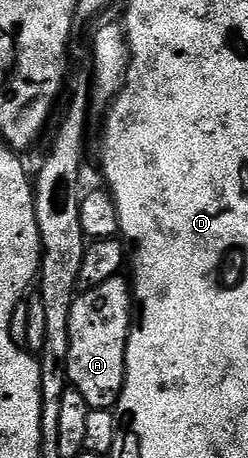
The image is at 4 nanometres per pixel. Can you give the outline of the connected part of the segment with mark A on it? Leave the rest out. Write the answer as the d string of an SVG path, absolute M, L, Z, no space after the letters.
M122 278L85 289L74 300L72 318L68 318L68 384L84 394L91 410L117 405L126 377L126 343L131 327L132 288Z

